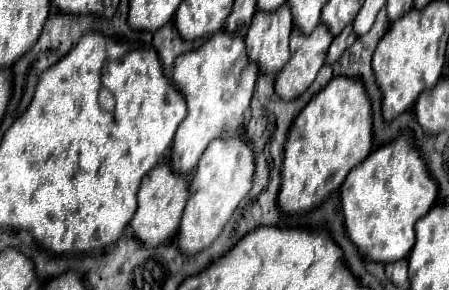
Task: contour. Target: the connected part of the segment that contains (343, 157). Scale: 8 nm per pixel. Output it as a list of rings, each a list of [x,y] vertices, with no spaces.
[[[336,76],[320,90],[294,120],[282,164],[282,184],[278,206],[286,214],[304,214],[320,206],[324,198],[340,188],[352,168],[356,168],[372,150],[370,100],[362,82]]]

